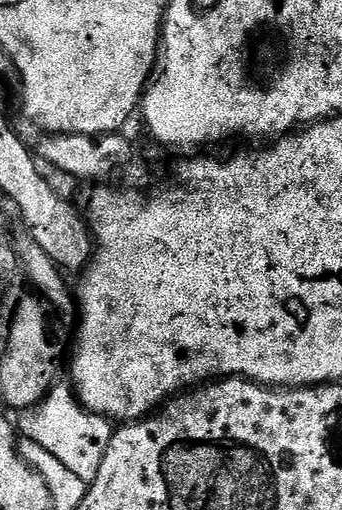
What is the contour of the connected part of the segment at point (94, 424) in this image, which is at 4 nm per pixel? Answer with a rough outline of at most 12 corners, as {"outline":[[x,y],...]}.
{"outline":[[68,384],[17,429],[88,485],[115,431]]}

